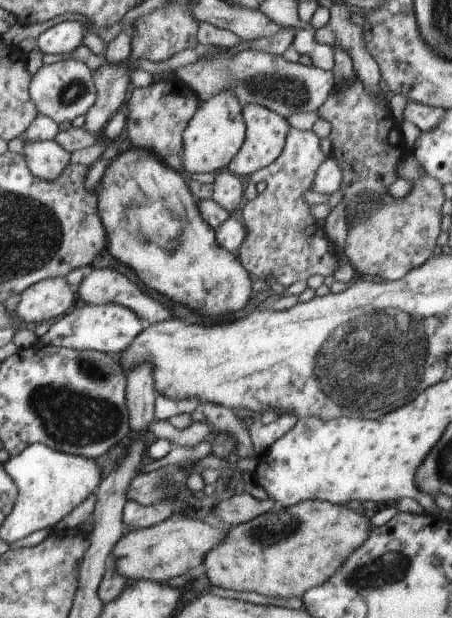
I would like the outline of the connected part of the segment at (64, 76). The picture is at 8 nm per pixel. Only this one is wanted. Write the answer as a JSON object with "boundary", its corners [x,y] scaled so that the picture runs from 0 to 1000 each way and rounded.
{"boundary":[[[135,97],[126,104],[95,104],[66,129],[66,155],[86,184],[122,197],[157,197],[162,191],[199,181],[212,168],[210,139],[201,113],[175,97]]]}

